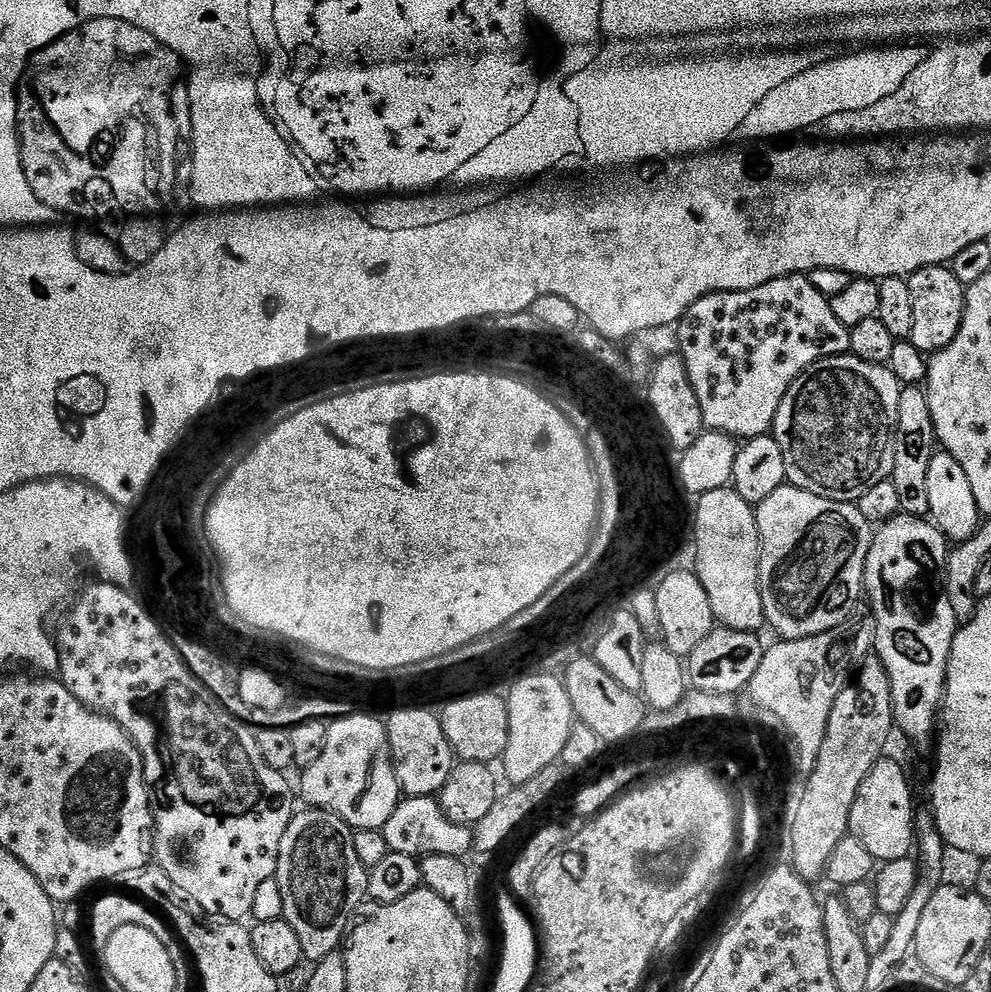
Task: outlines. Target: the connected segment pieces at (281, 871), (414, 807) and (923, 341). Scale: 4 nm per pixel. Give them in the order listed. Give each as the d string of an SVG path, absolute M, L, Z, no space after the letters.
M323 808L293 815L278 854L274 879L282 886L283 919L298 934L304 960L317 962L341 947L348 928L352 902L352 868L358 864L353 833L342 818Z
M431 796L401 799L390 814L390 818L384 823L382 831L388 843L389 852L417 858L433 856L434 854L464 858L467 857L467 852L471 853L474 848L473 829L450 822L450 818L446 818L439 803Z
M948 266L923 268L907 277L907 282L914 314L908 340L922 354L940 352L954 340L962 326L966 285L954 278Z

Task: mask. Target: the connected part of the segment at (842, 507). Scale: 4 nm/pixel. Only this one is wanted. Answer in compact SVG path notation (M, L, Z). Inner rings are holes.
M785 483L770 498L755 505L760 535L760 593L767 627L785 640L810 638L822 634L849 619L856 599L864 590L864 567L873 533L855 503L843 504L830 498L818 498L806 490Z

